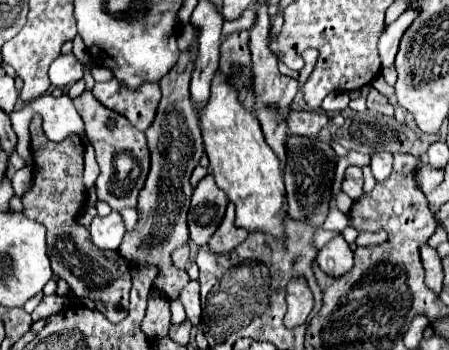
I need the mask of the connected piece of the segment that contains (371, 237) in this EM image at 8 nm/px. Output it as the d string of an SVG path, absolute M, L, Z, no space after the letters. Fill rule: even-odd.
M361 232L356 240L364 240L364 246L376 246L386 240L386 232Z

